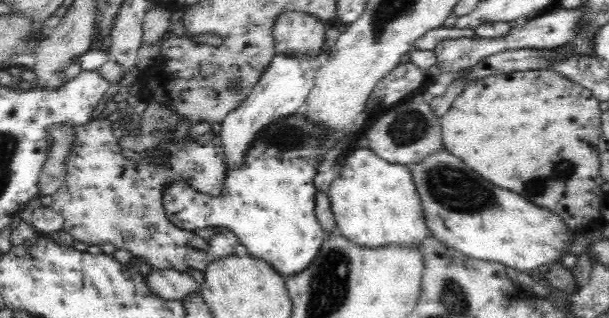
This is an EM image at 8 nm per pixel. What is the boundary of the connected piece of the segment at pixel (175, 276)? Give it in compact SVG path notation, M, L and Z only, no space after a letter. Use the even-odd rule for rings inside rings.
M177 269L152 271L146 278L153 293L164 299L181 301L189 294L200 292L201 286L191 275Z

